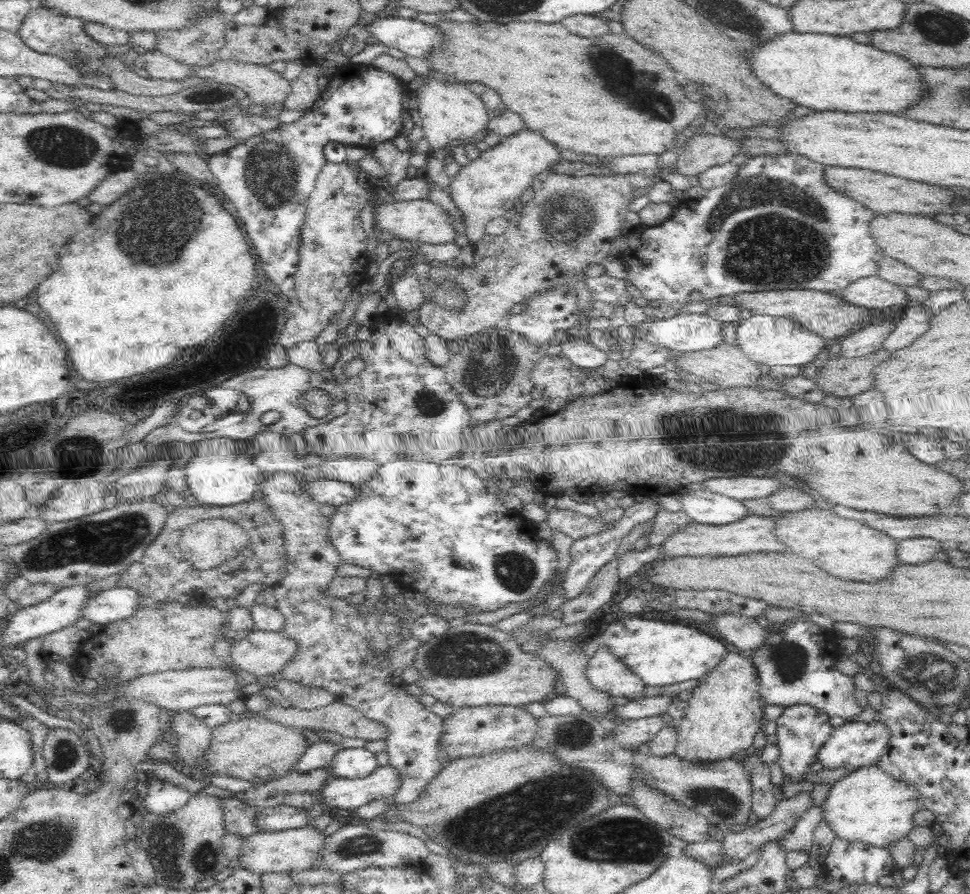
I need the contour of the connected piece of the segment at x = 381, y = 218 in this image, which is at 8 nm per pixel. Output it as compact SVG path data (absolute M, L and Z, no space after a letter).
M426 199L380 204L374 215L375 229L398 236L401 240L418 240L426 244L454 243L456 233L450 224L450 216L442 208Z

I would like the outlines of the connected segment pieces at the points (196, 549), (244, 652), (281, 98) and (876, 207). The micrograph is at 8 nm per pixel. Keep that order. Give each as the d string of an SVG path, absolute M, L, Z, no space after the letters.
M210 518L188 523L180 537L179 547L189 566L206 570L217 567L229 558L234 558L244 547L247 548L248 541L248 533L236 523L220 518Z
M252 631L244 640L233 642L231 666L256 677L279 676L294 658L296 643L281 631Z
M217 58L213 62L193 66L191 71L202 79L211 78L215 82L238 86L253 104L265 107L283 103L291 91L291 83L268 66Z
M828 167L824 174L824 181L828 187L864 205L874 214L904 212L904 214L914 214L914 216L916 214L930 216L930 214L938 214L938 212L948 212L950 202L952 202L952 196L946 190L942 190L947 187L908 181L858 168Z

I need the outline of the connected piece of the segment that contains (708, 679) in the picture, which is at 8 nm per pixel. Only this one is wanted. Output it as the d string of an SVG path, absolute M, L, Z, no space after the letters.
M728 652L722 662L700 680L688 700L688 708L677 726L677 745L674 755L689 762L720 762L739 758L742 754L753 750L752 741L758 734L762 724L764 704L758 694L760 684L753 662L738 653Z

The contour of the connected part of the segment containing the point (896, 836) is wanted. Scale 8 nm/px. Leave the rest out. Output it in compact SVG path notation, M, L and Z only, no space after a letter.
M875 764L856 769L831 784L828 797L821 805L822 818L842 840L857 840L872 846L887 847L906 837L915 827L912 817L921 809L918 797L919 792L915 786L890 777Z

